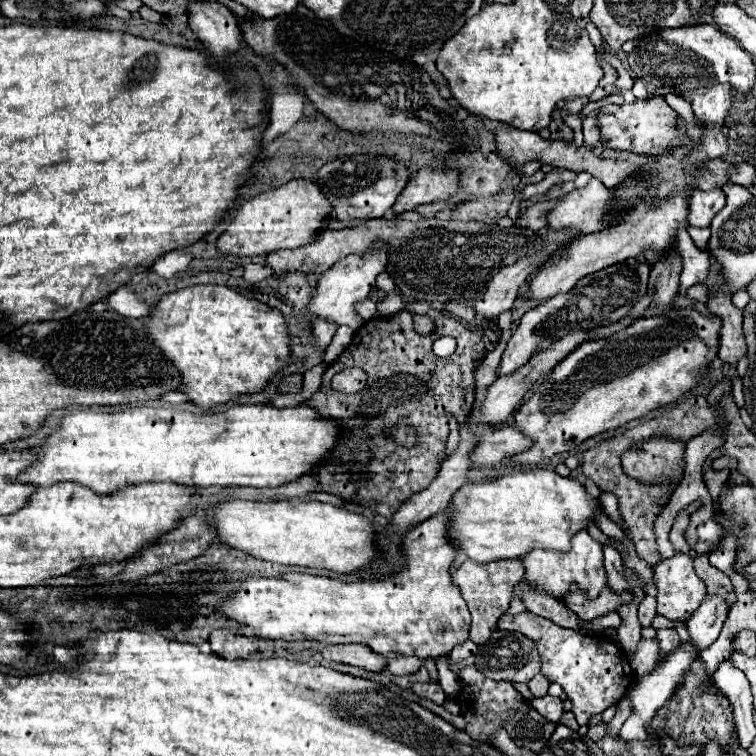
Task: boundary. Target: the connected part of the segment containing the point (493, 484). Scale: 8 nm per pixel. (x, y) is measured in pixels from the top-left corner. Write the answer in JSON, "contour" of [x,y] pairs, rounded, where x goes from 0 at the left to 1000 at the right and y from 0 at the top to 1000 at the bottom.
{"contour":[[[677,620],[677,623],[672,623],[669,628],[664,628],[664,631],[659,631],[659,634],[640,634],[640,636],[619,639],[619,642],[614,642],[614,644],[603,652],[603,657],[598,657],[595,671],[598,671],[598,697],[595,697],[598,718],[601,718],[601,724],[603,724],[606,729],[614,729],[624,742],[632,742],[632,745],[648,745],[648,742],[664,742],[664,739],[688,739],[688,737],[698,734],[698,731],[706,729],[706,726],[735,726],[735,729],[749,731],[749,729],[754,729],[754,713],[757,713],[757,708],[765,705],[765,702],[778,700],[780,692],[788,692],[788,679],[791,679],[791,676],[799,679],[794,663],[786,660],[786,657],[775,649],[775,644],[772,644],[767,636],[754,634],[754,631],[741,631],[738,626],[733,626],[733,623],[728,623],[728,620]]]}

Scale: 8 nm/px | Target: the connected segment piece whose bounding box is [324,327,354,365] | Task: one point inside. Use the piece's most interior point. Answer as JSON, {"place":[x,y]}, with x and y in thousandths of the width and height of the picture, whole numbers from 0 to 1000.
{"place":[455,443]}

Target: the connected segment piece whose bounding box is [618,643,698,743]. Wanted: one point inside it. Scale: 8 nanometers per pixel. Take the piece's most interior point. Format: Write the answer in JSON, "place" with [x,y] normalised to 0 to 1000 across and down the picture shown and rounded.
{"place":[860,915]}

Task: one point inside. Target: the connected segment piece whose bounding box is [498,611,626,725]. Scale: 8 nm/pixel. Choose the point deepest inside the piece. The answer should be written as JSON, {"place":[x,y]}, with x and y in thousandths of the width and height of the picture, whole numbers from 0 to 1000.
{"place":[782,888]}

